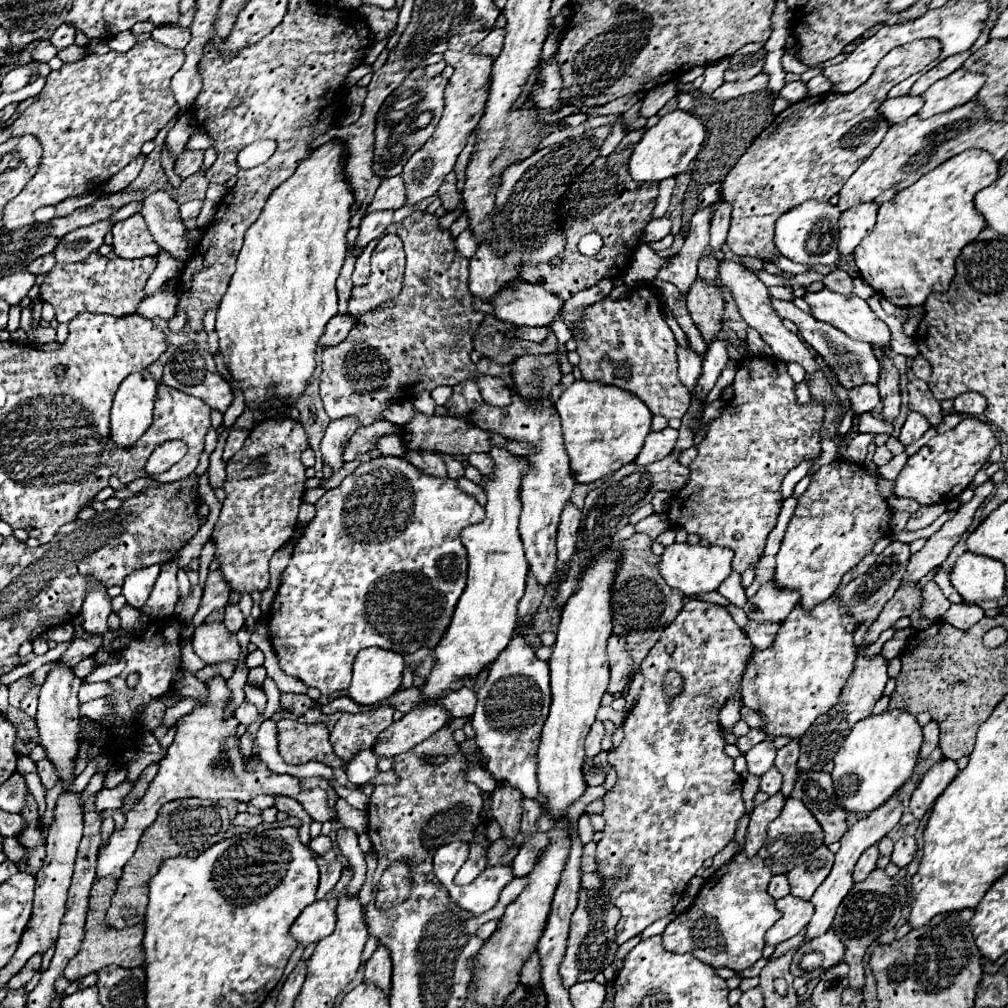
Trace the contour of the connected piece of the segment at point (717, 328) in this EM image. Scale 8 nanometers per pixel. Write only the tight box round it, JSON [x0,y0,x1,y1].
[687,280,723,344]

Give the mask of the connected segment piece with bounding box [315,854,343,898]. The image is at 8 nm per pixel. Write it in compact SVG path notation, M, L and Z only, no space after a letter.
M319 854L317 856L317 864L319 864L319 872L321 872L321 882L319 882L319 890L317 890L317 898L323 898L327 892L331 892L335 888L335 882L341 878L343 872L343 862L339 858L327 862L323 860Z

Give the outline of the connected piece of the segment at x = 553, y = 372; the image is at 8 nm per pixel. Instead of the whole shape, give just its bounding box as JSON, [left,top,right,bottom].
[513,354,561,400]

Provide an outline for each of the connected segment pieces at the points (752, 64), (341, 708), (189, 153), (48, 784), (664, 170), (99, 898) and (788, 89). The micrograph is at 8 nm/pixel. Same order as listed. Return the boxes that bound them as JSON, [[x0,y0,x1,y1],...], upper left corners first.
[[725,50,765,80],[319,696,381,714],[175,150,203,178],[37,758,57,790],[629,110,705,182],[65,878,145,982],[781,82,809,102]]

